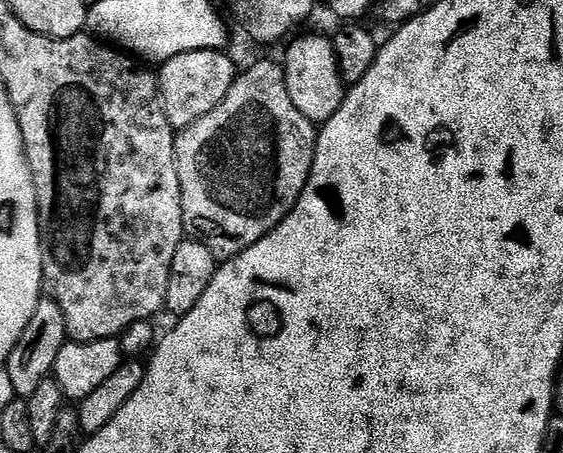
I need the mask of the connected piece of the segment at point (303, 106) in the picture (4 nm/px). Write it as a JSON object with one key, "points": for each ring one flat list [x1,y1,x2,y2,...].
{"points":[[305,37,302,41,293,41,283,60,285,70,285,86,287,95,291,95,291,103,303,111,308,121,323,123,339,111,343,103,347,86,341,80,337,70,336,57,333,51,332,40,326,37]]}

